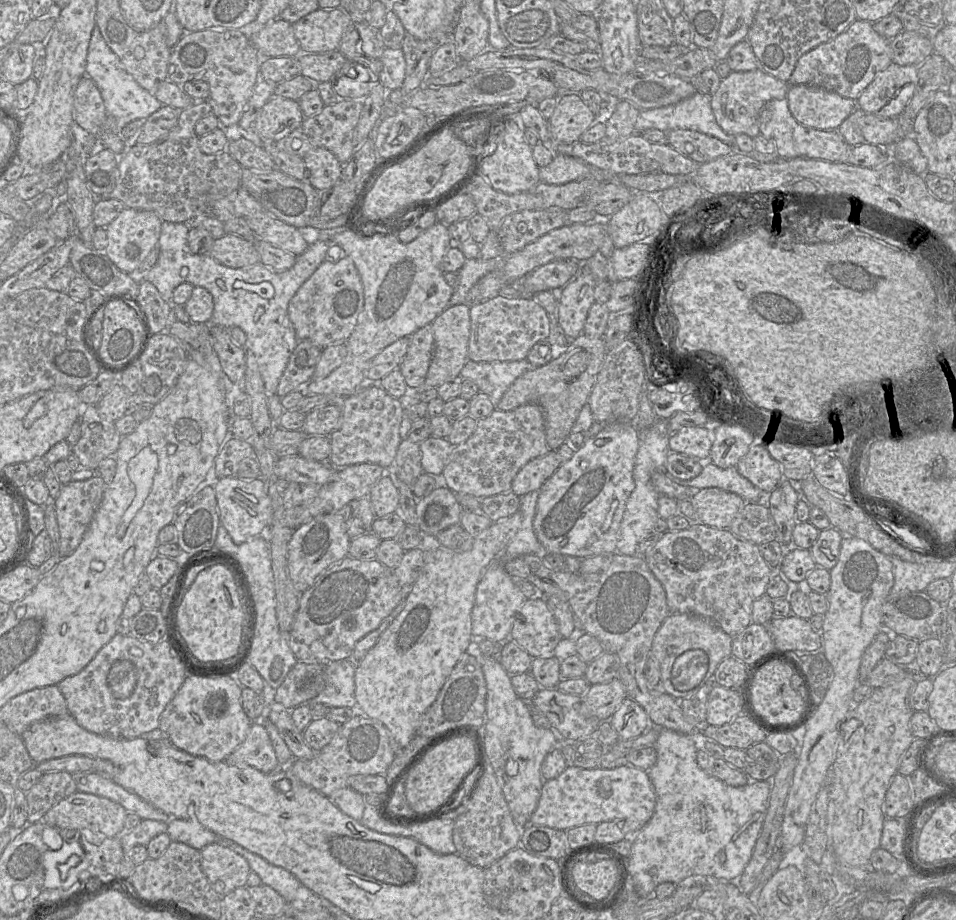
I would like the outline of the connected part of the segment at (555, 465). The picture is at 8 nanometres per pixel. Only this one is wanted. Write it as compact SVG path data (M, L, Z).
M556 450L532 459L524 465L512 481L511 491L522 497L532 491L539 491L543 484L563 464Z

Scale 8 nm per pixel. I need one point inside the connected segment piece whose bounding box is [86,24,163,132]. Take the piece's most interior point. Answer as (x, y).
(124, 99)

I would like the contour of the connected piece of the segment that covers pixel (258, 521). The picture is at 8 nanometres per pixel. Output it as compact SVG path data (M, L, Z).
M236 476L215 480L215 496L220 524L236 544L241 544L256 536L265 535L272 517L272 501L267 493L267 484L261 478L243 480Z

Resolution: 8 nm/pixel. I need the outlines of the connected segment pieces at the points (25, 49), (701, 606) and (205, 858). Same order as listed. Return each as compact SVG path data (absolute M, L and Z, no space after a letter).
M23 44L14 50L1 64L2 77L15 86L32 77L36 50L33 44Z
M692 522L689 528L667 531L644 554L644 559L666 593L670 613L689 613L712 620L731 637L752 622L753 602L766 594L766 587L774 569L764 560L759 546L736 537L729 529L717 529L700 522Z
M213 843L201 849L201 868L214 890L222 898L232 890L246 886L251 871L248 861L229 847Z

